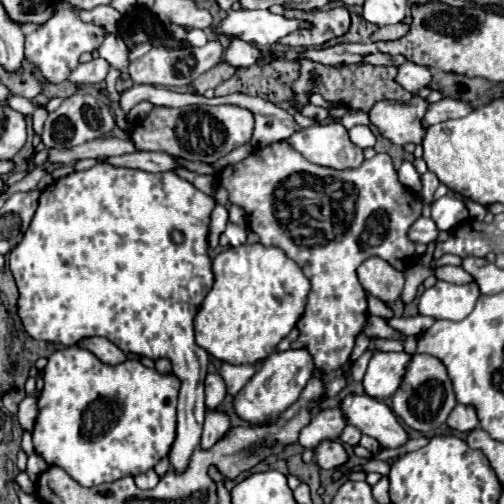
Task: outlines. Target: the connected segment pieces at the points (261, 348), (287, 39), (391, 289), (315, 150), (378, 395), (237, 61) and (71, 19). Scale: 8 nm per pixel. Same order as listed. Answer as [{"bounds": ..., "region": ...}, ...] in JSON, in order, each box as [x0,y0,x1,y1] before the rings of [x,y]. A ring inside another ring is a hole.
[{"bounds":[196,244,310,364],"region":[[[262,244],[228,248],[214,258],[214,286],[196,314],[196,342],[228,364],[266,360],[304,314],[310,280],[284,250]]]},{"bounds":[278,6,350,46],"region":[[[340,6],[332,10],[312,10],[312,12],[285,9],[284,16],[290,20],[296,18],[312,24],[310,28],[300,28],[278,40],[280,44],[290,44],[290,46],[322,46],[328,40],[346,34],[350,26],[350,14],[346,8]]]},{"bounds":[358,256,404,302],"region":[[[372,256],[358,266],[358,280],[366,292],[382,302],[396,300],[404,288],[404,274],[378,256]]]},{"bounds":[288,124,364,170],"region":[[[342,124],[310,126],[300,134],[292,134],[288,142],[292,142],[292,148],[298,150],[306,160],[334,170],[356,168],[364,160],[362,148],[348,138],[348,132]]]},{"bounds":[362,352,412,400],"region":[[[376,352],[362,380],[366,394],[376,400],[390,398],[398,390],[410,360],[412,354],[408,352]]]},{"bounds":[224,38,260,68],"region":[[[234,38],[224,54],[226,62],[236,66],[236,68],[250,68],[258,62],[260,58],[260,50],[254,46],[254,44],[248,44],[248,42],[240,42],[238,38]]]},{"bounds":[26,8,106,82],"region":[[[58,8],[50,20],[36,26],[26,34],[26,60],[36,66],[40,76],[46,82],[62,82],[68,78],[70,70],[74,70],[84,52],[94,52],[102,44],[106,36],[106,28],[82,22],[78,14],[70,8]]]}]

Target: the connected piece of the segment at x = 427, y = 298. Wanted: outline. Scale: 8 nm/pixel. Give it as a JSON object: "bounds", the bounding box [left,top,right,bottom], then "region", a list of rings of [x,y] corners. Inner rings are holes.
{"bounds":[418,280,480,320],"region":[[[438,280],[430,290],[424,290],[418,310],[424,316],[464,320],[476,306],[480,288],[476,282],[470,284],[450,284]]]}

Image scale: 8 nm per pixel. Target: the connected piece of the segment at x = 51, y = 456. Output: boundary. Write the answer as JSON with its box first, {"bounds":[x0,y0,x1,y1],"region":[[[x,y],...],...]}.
{"bounds":[32,346,180,486],"region":[[[80,346],[56,350],[44,368],[44,388],[38,398],[38,418],[32,430],[36,454],[48,464],[64,468],[82,486],[98,486],[148,472],[168,456],[174,444],[180,386],[178,376],[160,374],[156,368],[146,368],[138,360],[124,360],[110,366]]]}

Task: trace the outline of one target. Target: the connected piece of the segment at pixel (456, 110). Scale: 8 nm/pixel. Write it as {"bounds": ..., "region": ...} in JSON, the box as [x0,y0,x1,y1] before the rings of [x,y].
{"bounds":[424,98,474,126],"region":[[[444,98],[440,102],[434,102],[428,108],[428,114],[424,116],[424,126],[432,126],[432,124],[440,124],[444,120],[450,118],[462,118],[468,116],[474,110],[474,106],[466,100],[454,100],[454,98]]]}

